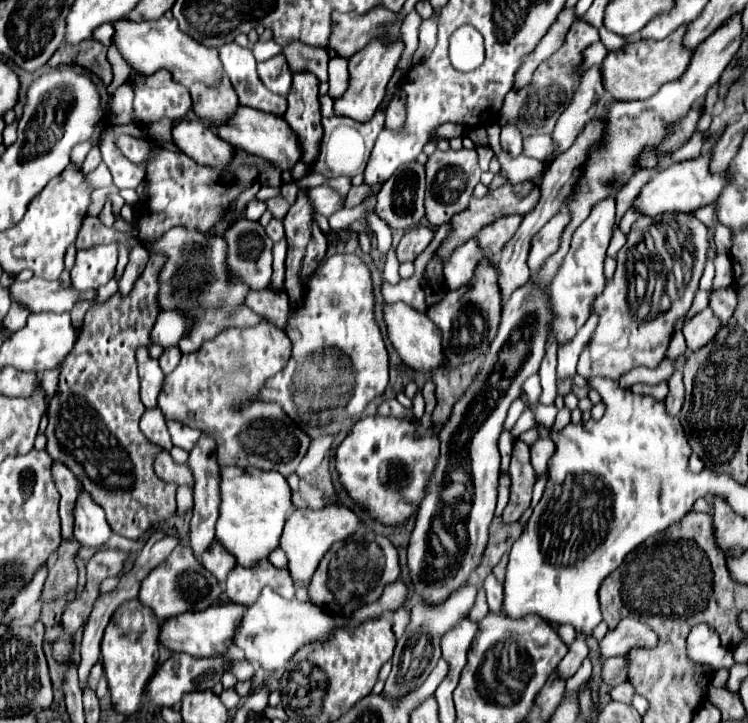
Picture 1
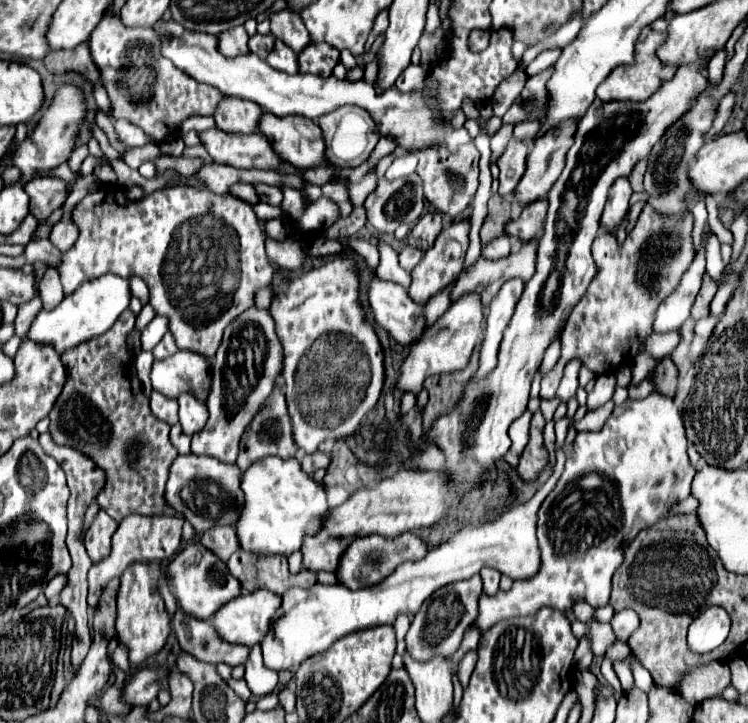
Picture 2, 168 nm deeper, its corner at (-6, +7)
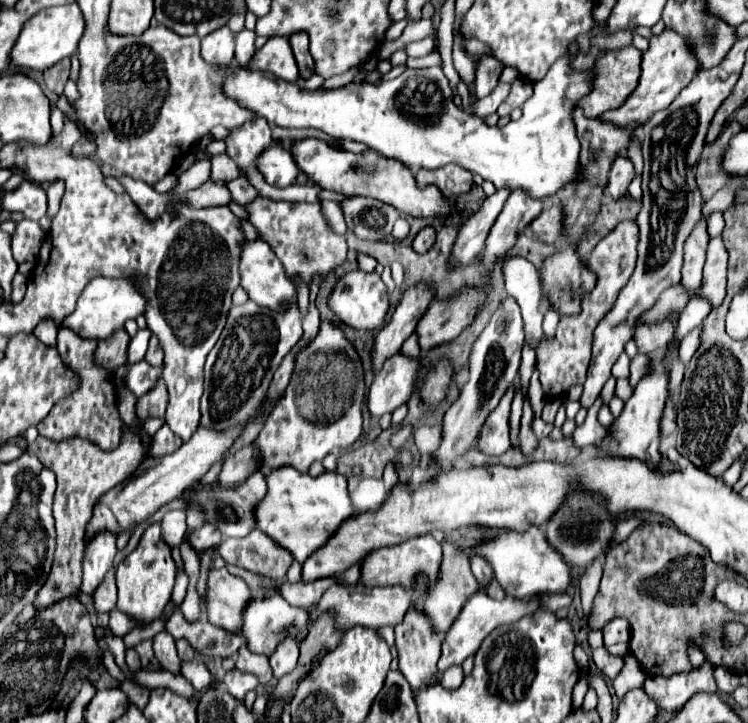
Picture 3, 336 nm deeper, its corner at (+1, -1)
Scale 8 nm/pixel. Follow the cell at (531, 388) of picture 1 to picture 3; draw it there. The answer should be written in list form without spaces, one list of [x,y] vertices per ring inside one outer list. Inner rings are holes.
[[[547,308],[545,320],[543,320],[543,334],[545,334],[545,338],[555,336],[555,328],[557,328],[557,324],[559,324],[559,314],[557,314],[553,308]]]

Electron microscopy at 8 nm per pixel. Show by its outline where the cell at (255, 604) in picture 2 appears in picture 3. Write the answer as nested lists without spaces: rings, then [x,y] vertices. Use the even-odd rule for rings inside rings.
[[[269,594],[269,596],[257,596],[247,602],[243,608],[243,624],[239,634],[245,638],[245,646],[255,652],[255,654],[265,654],[271,656],[275,646],[285,638],[287,632],[293,632],[293,628],[303,630],[307,624],[307,610],[305,608],[295,608],[287,604],[279,594]]]

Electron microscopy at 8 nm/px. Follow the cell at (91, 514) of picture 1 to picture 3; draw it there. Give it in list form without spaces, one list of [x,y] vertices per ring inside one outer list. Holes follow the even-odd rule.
[[[97,532],[95,540],[91,540],[91,544],[87,544],[87,548],[85,548],[81,592],[93,594],[93,590],[103,580],[105,572],[111,568],[115,554],[117,554],[115,532]]]

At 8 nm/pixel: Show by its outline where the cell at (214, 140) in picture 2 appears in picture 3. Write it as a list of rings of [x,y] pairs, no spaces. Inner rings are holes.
[[[279,142],[269,144],[269,148],[263,150],[263,156],[255,162],[259,172],[263,172],[263,178],[271,186],[285,188],[295,182],[295,178],[301,174],[297,164],[293,162],[291,152],[287,152]]]

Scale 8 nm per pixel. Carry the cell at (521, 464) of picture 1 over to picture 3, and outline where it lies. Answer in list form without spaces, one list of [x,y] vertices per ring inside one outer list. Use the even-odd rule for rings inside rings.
[[[525,400],[525,404],[523,404],[523,418],[521,418],[521,434],[519,434],[519,438],[521,438],[521,452],[525,456],[529,456],[539,446],[539,438],[535,436],[531,424],[533,424],[533,410],[529,406],[529,400]]]

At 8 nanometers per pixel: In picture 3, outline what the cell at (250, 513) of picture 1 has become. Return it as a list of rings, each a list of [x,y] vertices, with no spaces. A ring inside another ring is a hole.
[[[275,468],[275,472],[265,472],[265,480],[267,494],[253,510],[257,530],[271,536],[281,548],[287,548],[301,564],[331,538],[345,518],[357,514],[347,496],[347,480],[337,472],[311,478],[309,474],[295,472],[295,468]]]

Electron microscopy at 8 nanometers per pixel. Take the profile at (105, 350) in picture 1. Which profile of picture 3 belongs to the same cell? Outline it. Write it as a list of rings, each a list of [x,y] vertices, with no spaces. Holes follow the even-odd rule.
[[[61,328],[57,334],[57,350],[63,356],[67,368],[71,368],[79,376],[79,388],[71,396],[59,400],[59,404],[51,408],[45,420],[37,424],[39,434],[55,442],[67,438],[83,438],[103,450],[115,450],[123,436],[123,420],[117,410],[117,390],[113,384],[113,374],[95,360],[97,342],[83,340],[75,336],[75,332]]]

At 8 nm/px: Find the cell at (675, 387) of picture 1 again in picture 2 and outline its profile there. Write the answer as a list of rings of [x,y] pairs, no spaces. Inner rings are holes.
[[[662,358],[658,360],[656,368],[652,370],[652,374],[648,374],[656,392],[662,392],[666,396],[674,396],[676,394],[676,382],[678,382],[678,370],[674,366],[674,362],[670,358]]]

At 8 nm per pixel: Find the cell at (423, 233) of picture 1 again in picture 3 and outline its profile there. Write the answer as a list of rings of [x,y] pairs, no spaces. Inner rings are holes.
[[[433,226],[421,228],[419,234],[413,238],[413,250],[417,254],[425,254],[433,244],[435,244],[435,228]]]

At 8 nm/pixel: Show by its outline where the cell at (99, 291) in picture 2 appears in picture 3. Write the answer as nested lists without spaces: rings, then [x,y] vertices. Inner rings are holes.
[[[99,276],[91,280],[91,284],[87,284],[87,288],[77,300],[75,312],[71,312],[67,320],[61,320],[57,328],[71,328],[77,336],[85,340],[103,340],[111,336],[113,330],[121,328],[125,320],[129,318],[135,320],[143,312],[145,312],[145,298],[137,292],[131,278],[101,278]]]

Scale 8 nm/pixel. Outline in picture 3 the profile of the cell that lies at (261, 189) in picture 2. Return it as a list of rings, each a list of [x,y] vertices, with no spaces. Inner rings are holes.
[[[243,176],[237,178],[237,180],[233,180],[233,182],[229,182],[227,188],[229,188],[233,200],[237,204],[243,204],[243,206],[251,204],[251,200],[255,200],[255,196],[259,196],[259,192],[255,190],[255,186],[247,178],[243,178]]]

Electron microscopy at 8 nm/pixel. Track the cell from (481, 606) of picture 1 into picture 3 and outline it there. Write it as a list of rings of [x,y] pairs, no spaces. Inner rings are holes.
[[[449,666],[443,672],[443,676],[441,676],[441,686],[445,686],[447,690],[459,688],[461,682],[463,682],[463,670],[461,670],[461,666]]]

